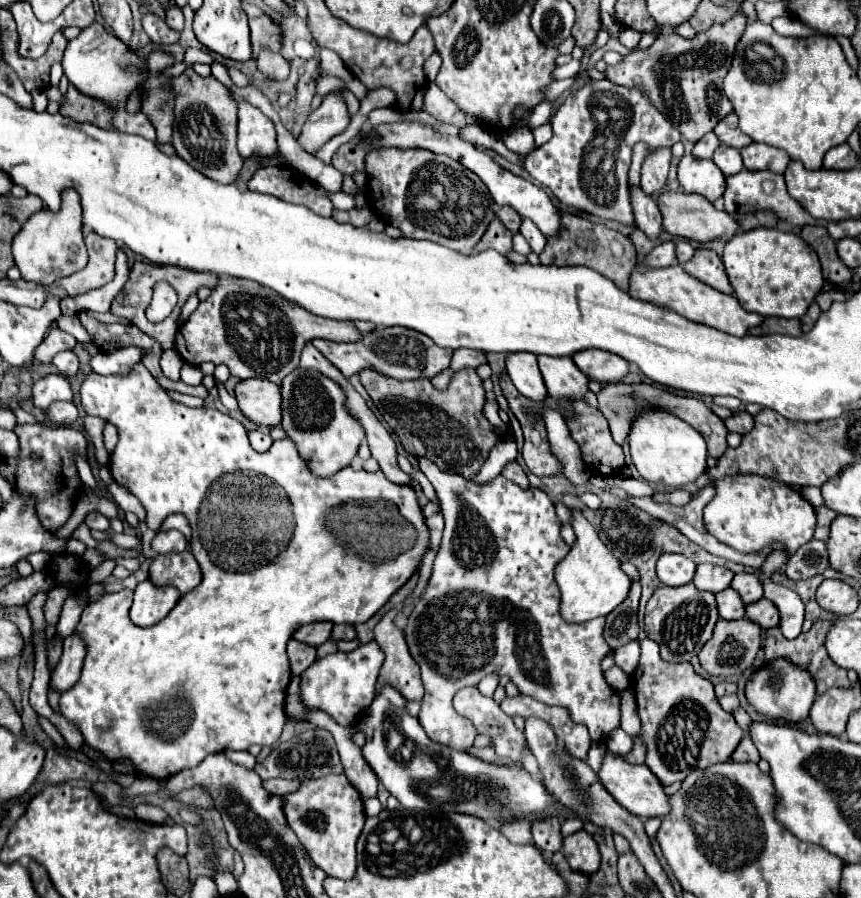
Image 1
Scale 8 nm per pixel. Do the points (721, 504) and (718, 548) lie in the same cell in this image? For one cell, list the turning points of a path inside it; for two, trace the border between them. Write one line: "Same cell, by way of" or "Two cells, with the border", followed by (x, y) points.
Two cells, with the border (712, 482), (715, 488), (715, 496), (711, 502), (708, 502), (703, 511), (703, 521), (706, 528), (720, 542), (734, 548), (734, 550), (746, 553)

